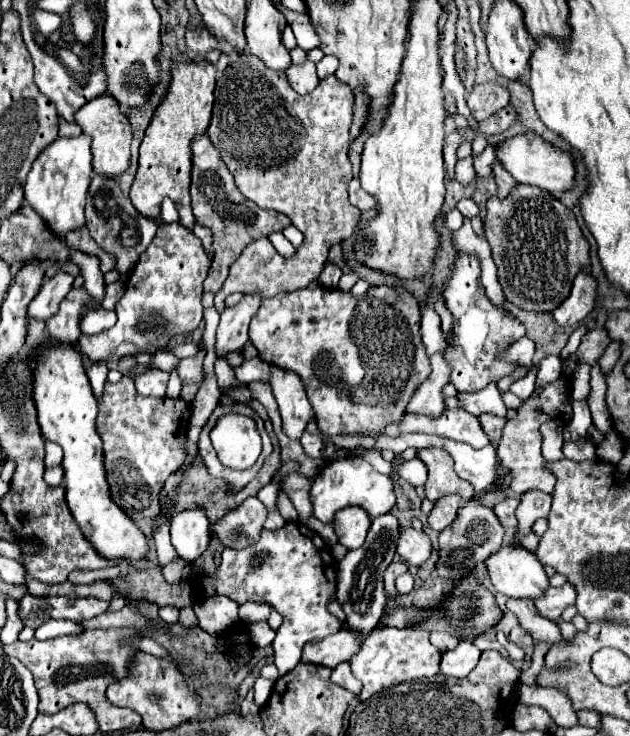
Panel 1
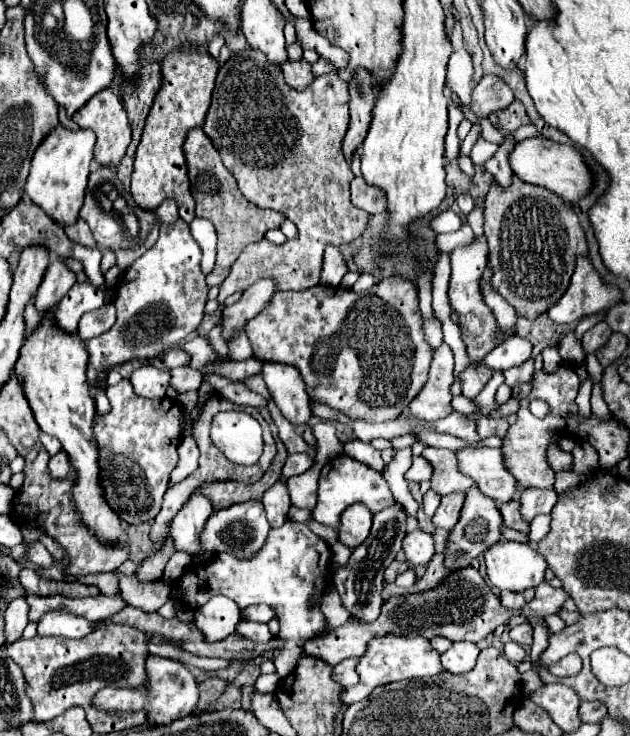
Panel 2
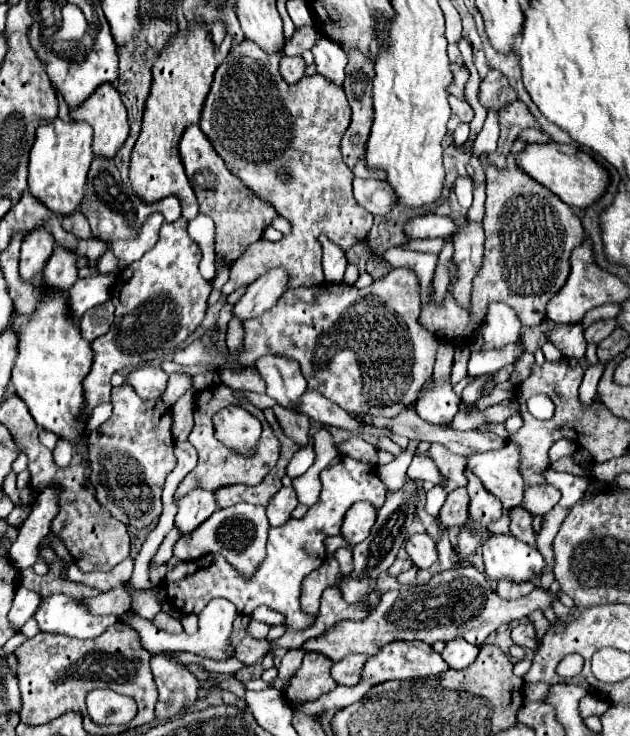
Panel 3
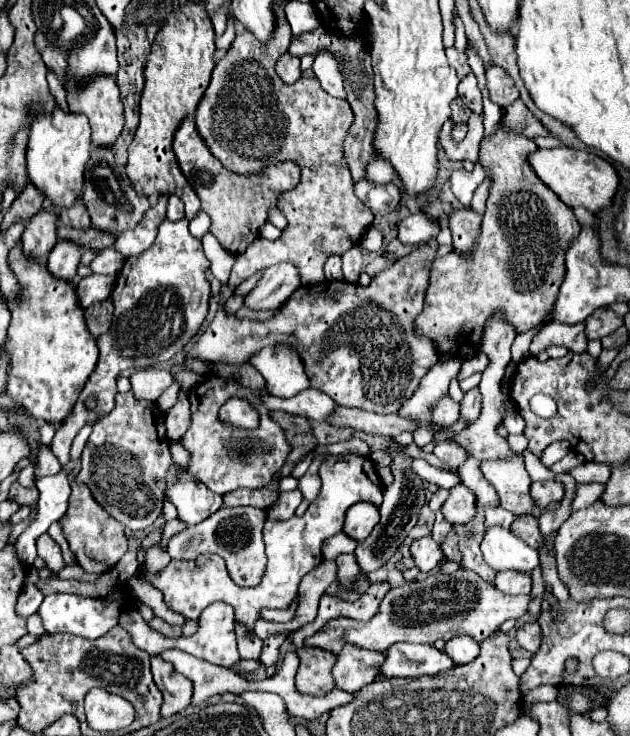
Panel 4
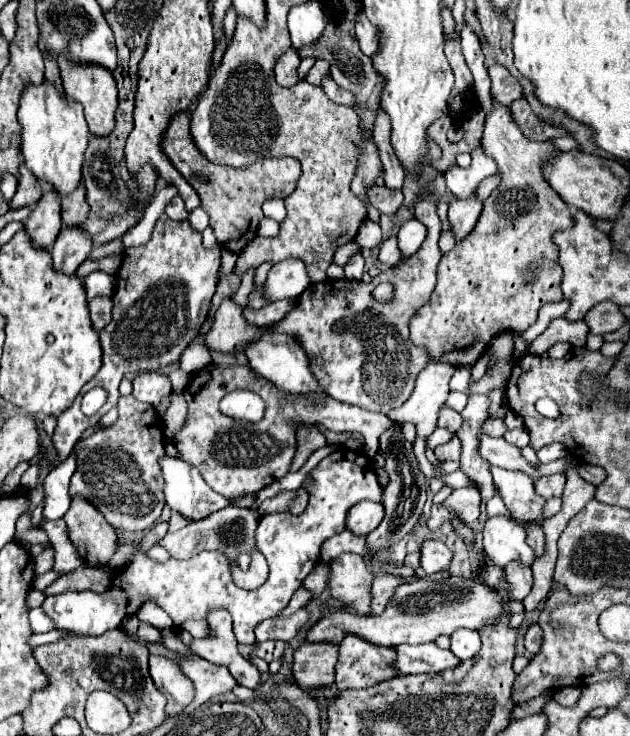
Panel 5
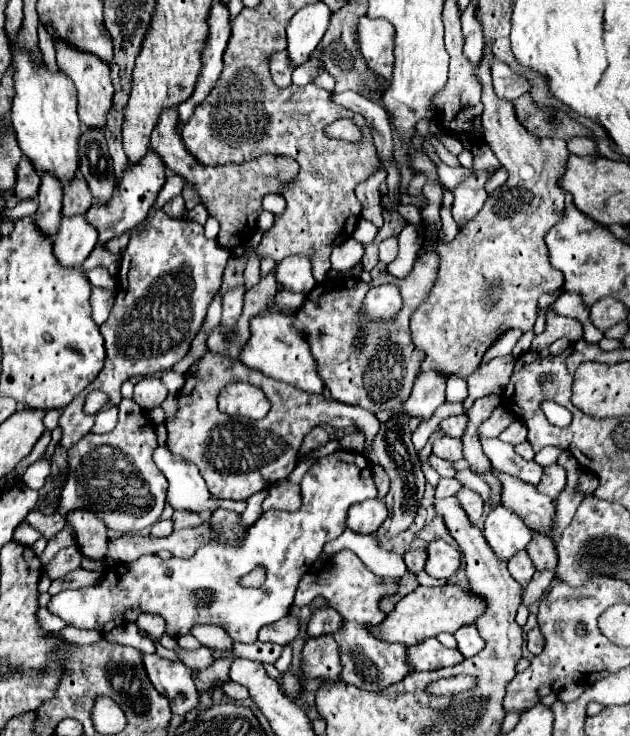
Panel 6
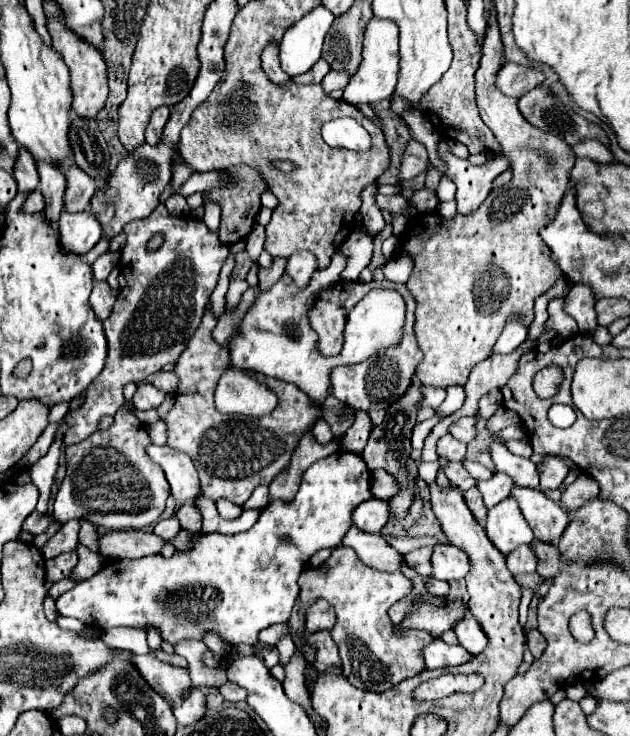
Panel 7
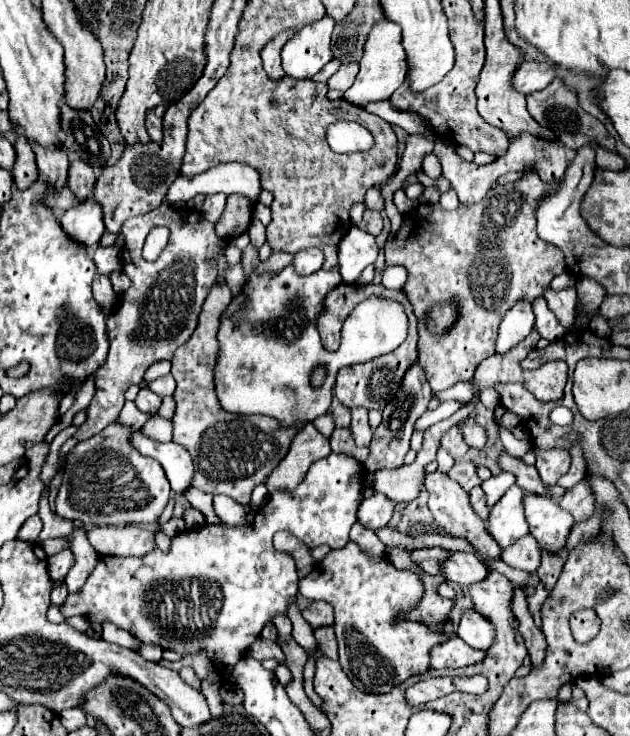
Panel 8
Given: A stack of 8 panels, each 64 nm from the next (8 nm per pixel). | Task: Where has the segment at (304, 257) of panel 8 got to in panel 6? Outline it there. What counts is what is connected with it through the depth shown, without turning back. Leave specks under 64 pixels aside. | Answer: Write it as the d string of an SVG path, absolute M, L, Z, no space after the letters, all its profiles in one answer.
M302 254L284 258L276 270L276 278L278 278L278 286L290 292L308 294L316 286L316 280L312 276L312 262L308 256Z

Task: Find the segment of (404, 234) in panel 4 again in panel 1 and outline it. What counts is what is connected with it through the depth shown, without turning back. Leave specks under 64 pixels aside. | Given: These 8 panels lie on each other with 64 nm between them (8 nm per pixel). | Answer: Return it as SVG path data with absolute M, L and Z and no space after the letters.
M450 210L448 214L444 214L444 226L448 228L448 230L458 230L460 226L462 226L462 220L464 220L464 216L460 214L460 210Z

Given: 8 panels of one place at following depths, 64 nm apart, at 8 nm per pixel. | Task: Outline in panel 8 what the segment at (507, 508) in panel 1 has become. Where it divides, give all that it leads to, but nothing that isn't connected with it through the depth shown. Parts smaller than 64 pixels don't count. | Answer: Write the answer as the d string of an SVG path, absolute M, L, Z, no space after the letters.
M542 552L542 564L540 564L540 568L536 572L538 572L540 582L544 584L544 588L548 592L552 592L552 586L560 578L562 566L564 566L564 560L560 556L552 556L552 552Z

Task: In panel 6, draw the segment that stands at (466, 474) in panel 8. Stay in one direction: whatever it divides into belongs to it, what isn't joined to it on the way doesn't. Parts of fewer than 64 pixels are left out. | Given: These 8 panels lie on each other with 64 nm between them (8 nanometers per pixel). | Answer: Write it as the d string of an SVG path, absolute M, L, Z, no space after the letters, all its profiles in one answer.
M430 456L428 460L430 460L430 464L434 464L434 468L438 470L440 476L456 476L458 474L458 470L454 468L454 464L448 462L448 460L442 460L438 456Z

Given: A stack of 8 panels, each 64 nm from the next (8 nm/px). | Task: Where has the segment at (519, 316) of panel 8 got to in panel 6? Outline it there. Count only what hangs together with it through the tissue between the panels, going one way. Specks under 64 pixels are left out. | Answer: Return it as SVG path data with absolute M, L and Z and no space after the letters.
M508 330L508 332L504 332L504 336L500 336L500 340L496 340L496 344L488 350L488 356L484 356L482 362L488 362L488 360L492 360L496 356L510 354L512 348L516 346L516 342L520 340L520 336L522 336L520 330Z

